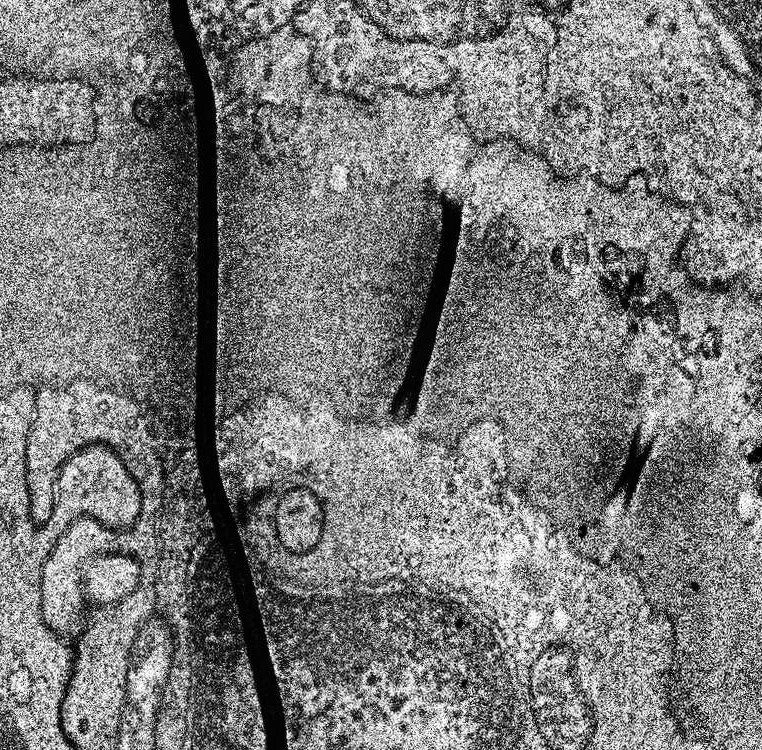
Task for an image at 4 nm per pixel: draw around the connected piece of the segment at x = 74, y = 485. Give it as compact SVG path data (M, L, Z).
M91 444L89 448L78 450L66 461L56 474L56 490L52 511L47 513L47 523L56 527L57 533L66 531L76 520L84 517L96 519L108 528L117 530L131 529L132 523L140 517L140 487L130 474L127 463L105 445Z

